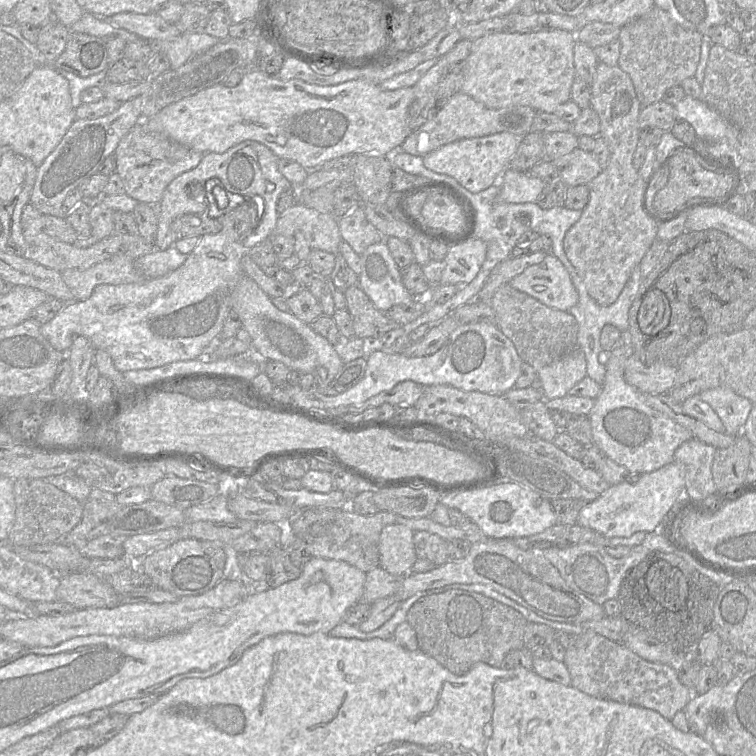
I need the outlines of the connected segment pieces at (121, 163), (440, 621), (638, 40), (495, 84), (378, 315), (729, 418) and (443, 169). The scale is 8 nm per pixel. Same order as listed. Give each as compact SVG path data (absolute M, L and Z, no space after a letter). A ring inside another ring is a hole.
M139 123L120 140L114 156L125 194L138 202L158 206L171 181L197 167L204 154L176 143L163 133L145 131Z
M447 590L419 599L409 609L406 621L416 632L420 651L455 675L467 673L478 662L501 668L510 651L524 648L528 623L514 608L465 590Z
M656 6L621 27L618 66L629 75L641 107L661 101L669 88L695 75L703 36L683 28Z
M561 29L482 36L472 41L470 54L461 69L461 92L491 109L529 106L537 112L553 113L571 97L575 42L574 33Z
M358 284L344 291L346 309L353 320L354 335L358 338L379 337L399 327L386 313L376 309Z
M726 387L701 392L701 400L708 403L722 421L725 433L738 436L753 407L753 403Z
M510 132L460 139L427 153L423 163L429 170L451 176L468 191L477 193L499 182L519 143L520 138Z

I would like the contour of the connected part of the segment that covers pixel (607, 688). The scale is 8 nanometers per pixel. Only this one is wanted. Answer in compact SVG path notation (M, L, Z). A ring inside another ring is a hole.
M585 631L578 635L575 644L566 649L563 662L570 673L572 687L596 698L610 699L653 710L669 721L677 712L684 710L693 696L693 691L680 682L674 667L649 662L629 650L622 643L592 631Z

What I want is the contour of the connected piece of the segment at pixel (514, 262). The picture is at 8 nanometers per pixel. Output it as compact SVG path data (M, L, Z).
M538 251L538 252L534 252L534 253L527 253L521 256L517 256L517 257L509 257L508 259L498 263L490 272L489 276L487 277L483 287L481 288L481 290L479 291L479 293L476 296L476 300L479 300L481 302L484 303L490 303L493 295L495 294L495 292L503 285L509 284L509 282L517 275L519 275L520 273L522 273L528 266L534 265L534 264L538 264L540 263L546 256L547 253L550 252L545 252L545 251Z

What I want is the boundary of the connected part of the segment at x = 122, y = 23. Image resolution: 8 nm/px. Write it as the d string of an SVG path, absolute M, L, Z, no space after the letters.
M123 12L104 18L115 27L125 29L148 41L173 39L181 34L175 24L165 21L155 12Z

